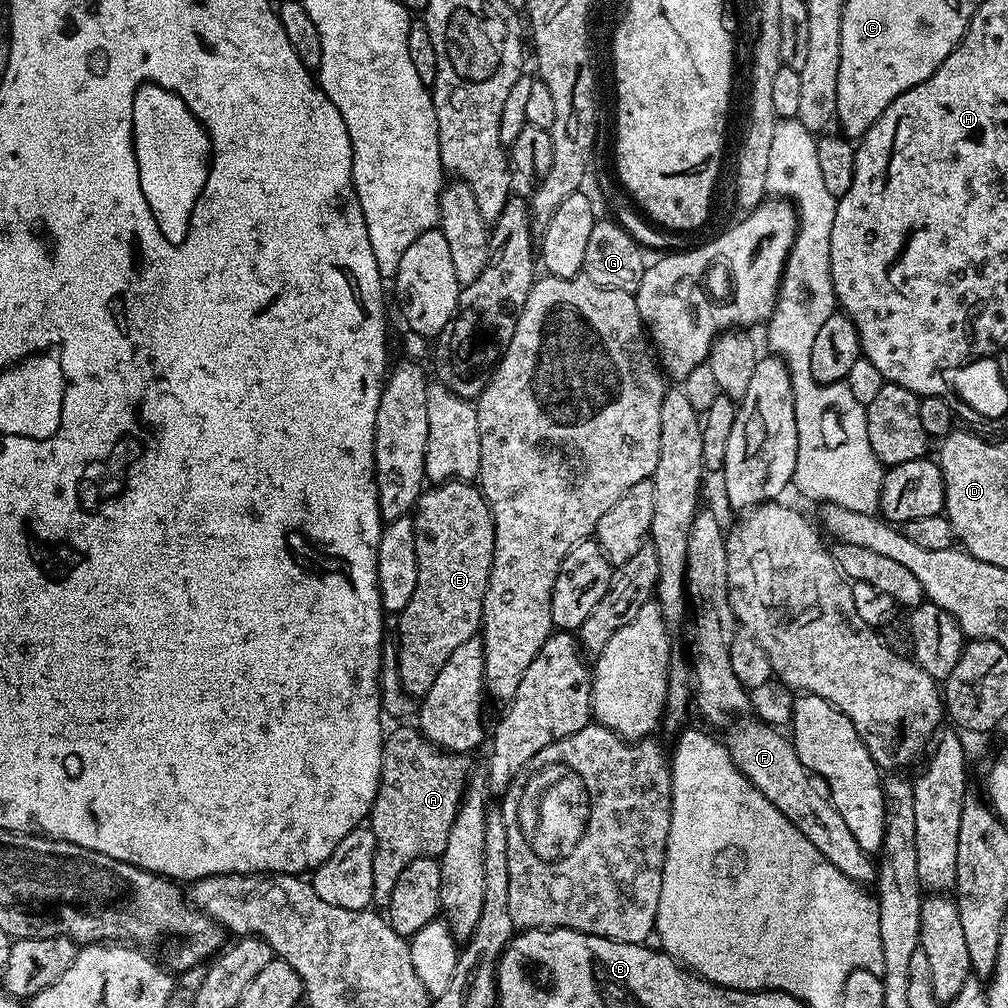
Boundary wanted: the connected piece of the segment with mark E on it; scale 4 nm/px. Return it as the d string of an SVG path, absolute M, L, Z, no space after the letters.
M448 480L444 484L432 484L425 487L424 491L420 493L416 500L412 525L414 526L414 546L418 554L418 586L414 586L414 594L410 597L410 602L406 602L406 606L398 614L397 620L400 621L396 624L394 639L398 650L397 672L400 675L401 689L413 698L423 698L430 690L430 686L434 686L434 678L438 678L442 666L446 666L446 658L450 658L450 654L454 654L454 650L458 650L458 646L462 646L462 642L473 639L481 631L480 619L484 613L484 595L490 578L492 555L494 554L494 522L486 498L475 483L467 480Z

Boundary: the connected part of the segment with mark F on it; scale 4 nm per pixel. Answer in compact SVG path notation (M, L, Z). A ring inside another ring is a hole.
M748 718L737 719L727 729L729 732L726 747L736 769L794 827L802 830L802 834L806 834L806 838L810 838L814 846L818 846L818 854L822 854L826 862L838 866L838 870L842 870L846 878L856 881L861 886L867 885L867 880L868 883L875 881L877 865L873 857L864 852L862 846L858 846L858 841L855 840L854 834L850 834L846 821L842 819L842 814L838 814L827 791L819 783L814 782L808 769L802 766L791 739L785 733L783 736L780 733L783 731L779 727L755 718L744 719Z

